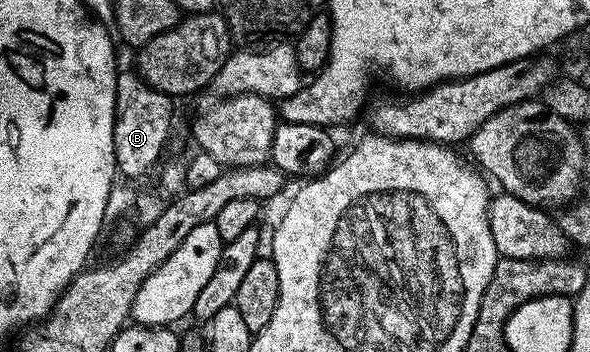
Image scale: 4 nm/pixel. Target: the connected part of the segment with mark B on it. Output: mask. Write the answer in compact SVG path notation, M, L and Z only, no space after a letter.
M122 69L116 80L116 108L115 108L115 160L118 171L129 178L141 178L153 165L158 165L157 160L165 150L165 141L173 130L173 104L172 97L149 89L144 79L132 69Z

